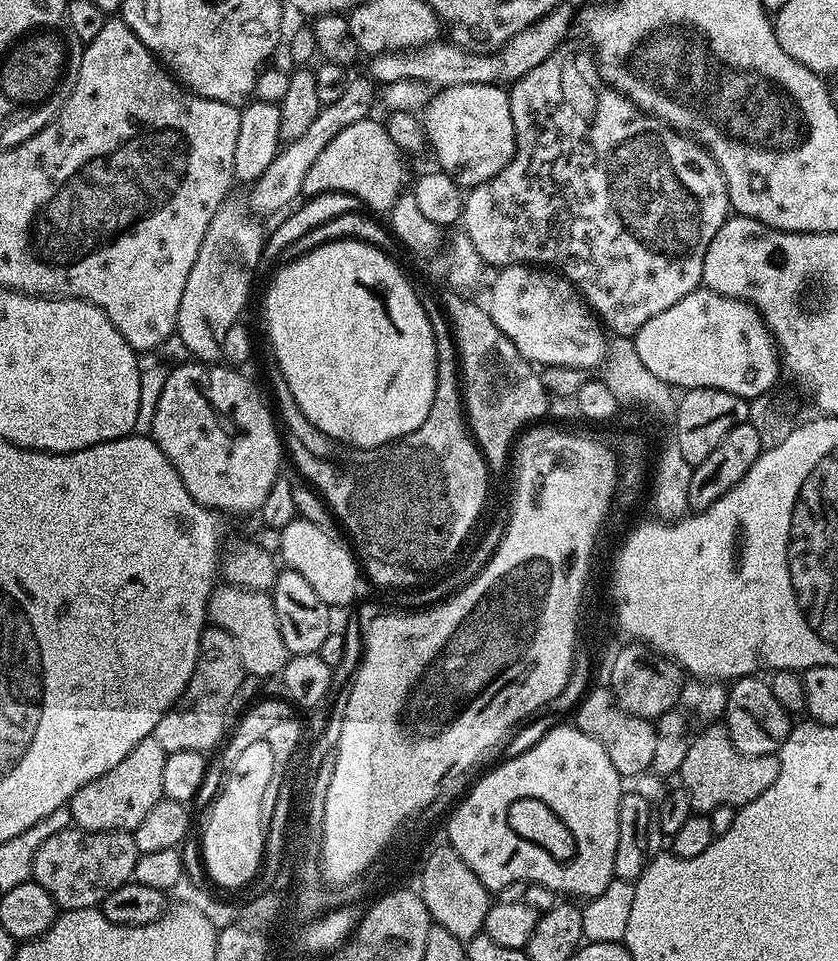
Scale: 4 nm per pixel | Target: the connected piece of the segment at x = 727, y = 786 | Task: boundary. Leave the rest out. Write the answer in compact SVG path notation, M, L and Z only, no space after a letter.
M717 722L704 728L696 735L694 742L690 742L690 750L686 750L686 758L682 758L678 780L688 791L693 813L707 814L718 806L739 809L745 804L754 802L758 794L763 794L770 790L770 786L774 786L774 778L778 778L779 769L779 755L742 754L734 746L727 727Z

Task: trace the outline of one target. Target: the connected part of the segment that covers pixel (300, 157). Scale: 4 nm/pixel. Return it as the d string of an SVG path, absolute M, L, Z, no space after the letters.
M364 74L350 80L341 87L338 100L323 105L318 118L314 118L314 123L302 133L302 138L294 138L294 142L284 144L277 151L274 162L270 162L270 166L266 166L266 170L251 185L250 203L255 215L267 218L267 216L274 215L275 212L283 213L289 206L295 205L302 196L302 182L306 180L310 166L314 166L318 154L322 154L322 150L326 150L326 146L330 146L330 141L341 130L346 130L346 126L359 120L369 119L371 112L368 111L371 110L372 103L375 105L378 100L377 85Z

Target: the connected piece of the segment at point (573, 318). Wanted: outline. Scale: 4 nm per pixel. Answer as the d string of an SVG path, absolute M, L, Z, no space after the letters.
M508 264L495 273L492 293L486 299L488 313L498 322L498 330L514 342L525 358L536 366L570 366L581 370L599 369L610 347L604 341L606 328L584 303L565 276L544 266Z

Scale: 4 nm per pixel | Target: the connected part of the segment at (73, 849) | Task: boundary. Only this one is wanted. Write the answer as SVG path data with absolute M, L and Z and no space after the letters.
M69 826L42 842L38 854L34 854L32 879L61 909L73 912L94 908L133 879L137 855L131 832L91 832Z

